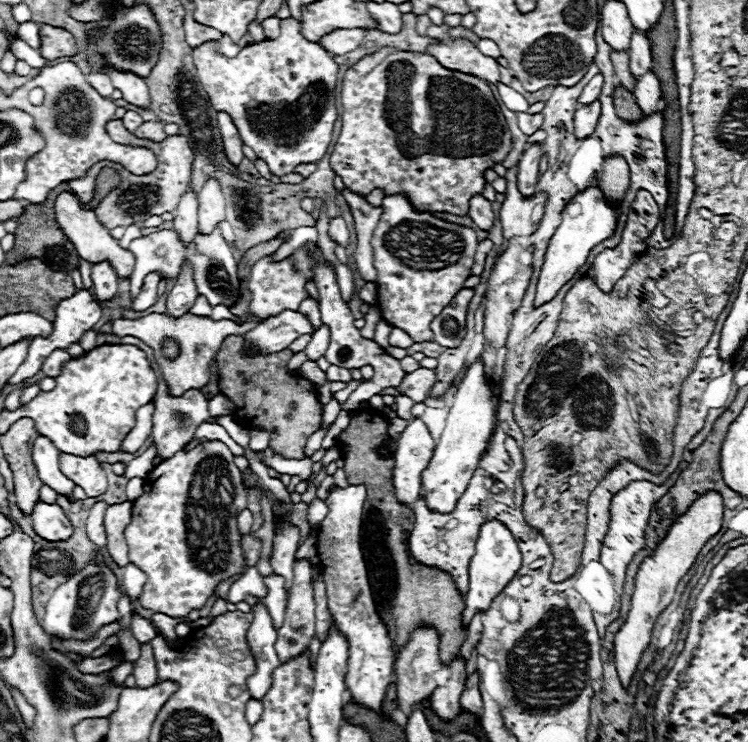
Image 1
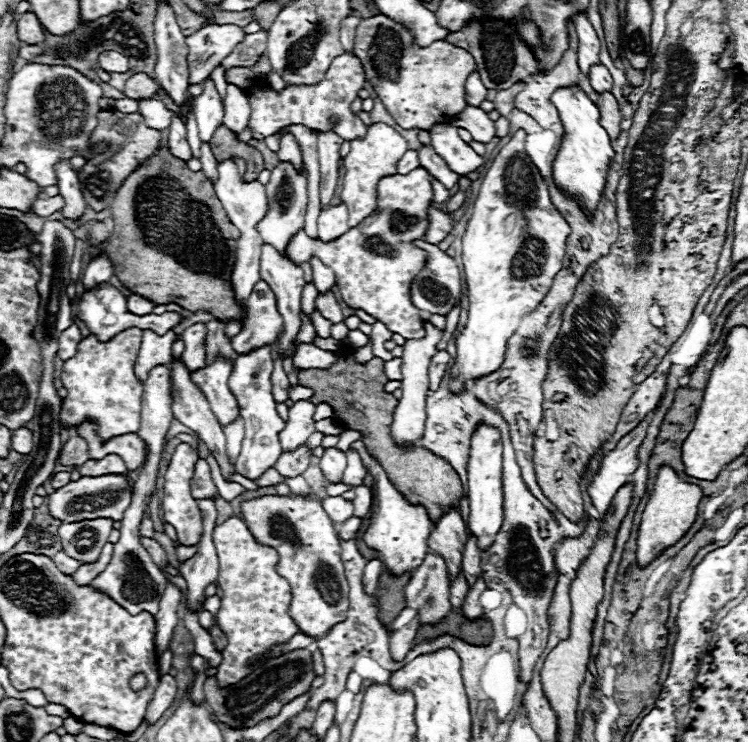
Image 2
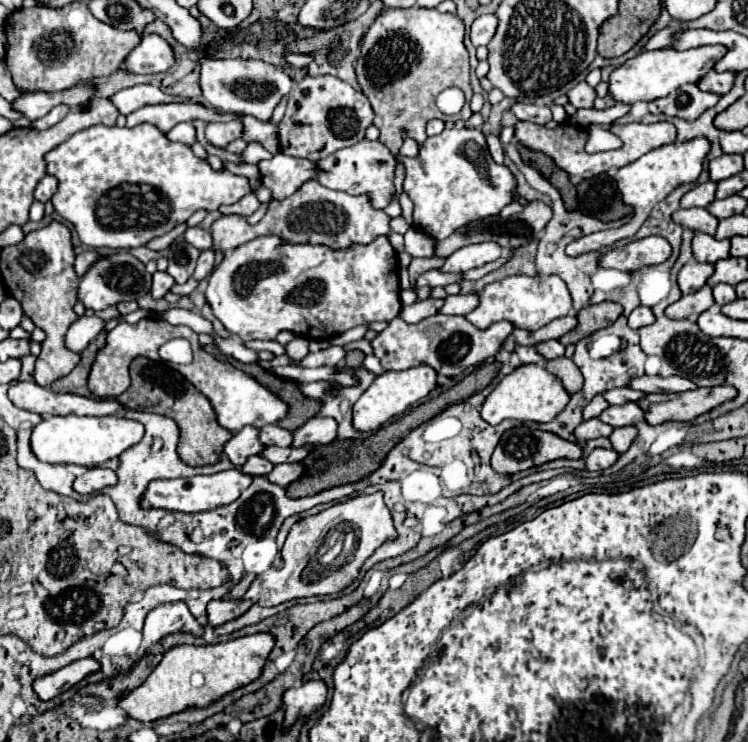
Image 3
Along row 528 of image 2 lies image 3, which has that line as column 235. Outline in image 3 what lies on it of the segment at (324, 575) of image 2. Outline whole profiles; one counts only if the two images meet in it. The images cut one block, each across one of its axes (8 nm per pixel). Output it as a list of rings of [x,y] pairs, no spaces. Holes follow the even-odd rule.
[[[262,236],[224,256],[220,266],[210,274],[206,300],[222,326],[244,342],[274,340],[282,330],[290,330],[310,340],[330,340],[330,336],[342,334],[358,324],[392,320],[400,314],[402,302],[396,266],[396,252],[386,236],[380,236],[368,246],[356,244],[342,252],[312,244],[282,244],[276,236]]]

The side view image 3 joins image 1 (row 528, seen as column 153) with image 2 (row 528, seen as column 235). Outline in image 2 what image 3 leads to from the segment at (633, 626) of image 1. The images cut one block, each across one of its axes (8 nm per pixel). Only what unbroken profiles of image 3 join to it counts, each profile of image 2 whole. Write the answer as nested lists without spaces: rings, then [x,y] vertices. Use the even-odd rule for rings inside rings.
[[[668,466],[660,468],[658,478],[654,482],[654,490],[650,494],[650,500],[648,500],[644,512],[642,512],[642,522],[638,528],[636,556],[638,556],[640,568],[644,568],[652,560],[656,560],[666,548],[676,544],[688,532],[688,528],[694,524],[694,520],[698,516],[698,504],[700,504],[702,496],[704,494],[702,494],[700,486],[680,480],[678,474]]]

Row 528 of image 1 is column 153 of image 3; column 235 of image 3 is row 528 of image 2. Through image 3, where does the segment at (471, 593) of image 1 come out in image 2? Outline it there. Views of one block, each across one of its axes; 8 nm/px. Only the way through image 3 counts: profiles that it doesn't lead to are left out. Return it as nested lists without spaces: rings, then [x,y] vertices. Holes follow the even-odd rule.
[[[480,426],[470,442],[470,460],[468,460],[468,500],[470,500],[470,518],[468,530],[476,536],[482,550],[488,550],[494,544],[496,534],[504,522],[504,492],[502,492],[502,444],[500,432],[496,428]]]

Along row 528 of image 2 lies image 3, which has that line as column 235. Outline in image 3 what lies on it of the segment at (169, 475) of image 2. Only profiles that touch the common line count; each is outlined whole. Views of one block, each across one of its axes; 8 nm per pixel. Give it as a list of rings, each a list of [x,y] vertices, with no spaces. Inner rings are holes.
[[[152,124],[128,126],[94,126],[86,132],[74,134],[66,144],[60,144],[44,156],[46,174],[58,180],[58,190],[52,196],[54,210],[74,224],[82,244],[92,248],[140,248],[156,236],[170,232],[174,226],[186,222],[196,210],[216,210],[222,204],[234,204],[250,192],[244,176],[228,170],[216,172],[208,162],[194,156],[192,148],[166,138]]]

